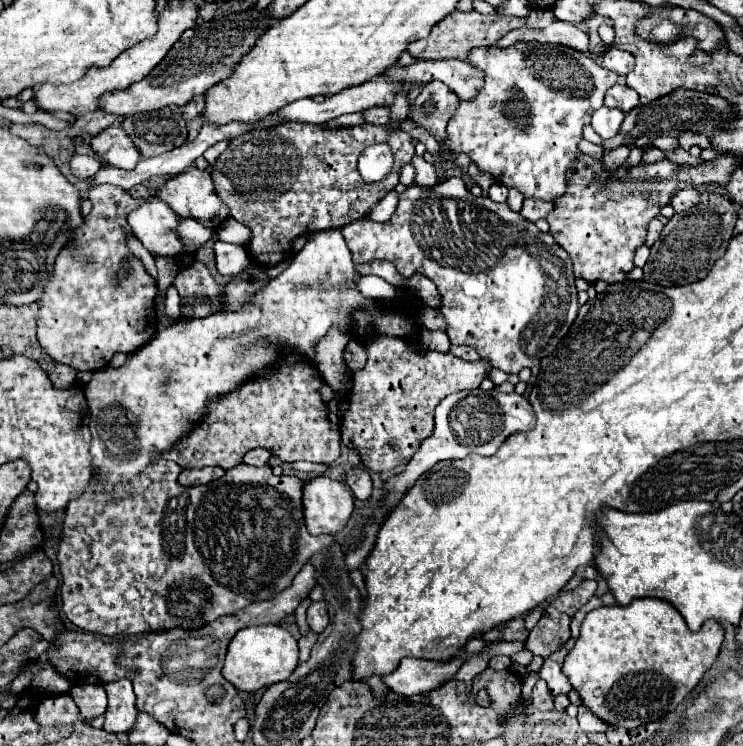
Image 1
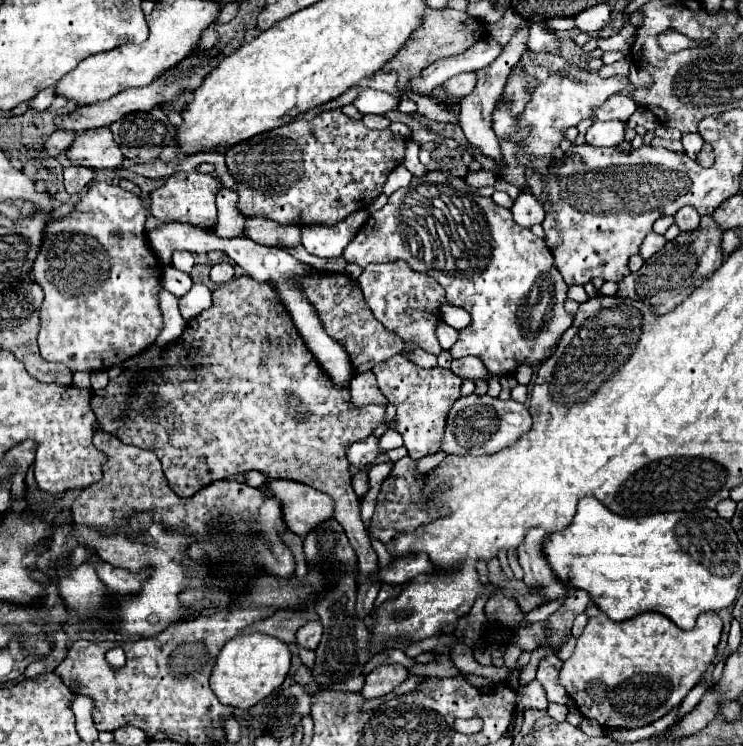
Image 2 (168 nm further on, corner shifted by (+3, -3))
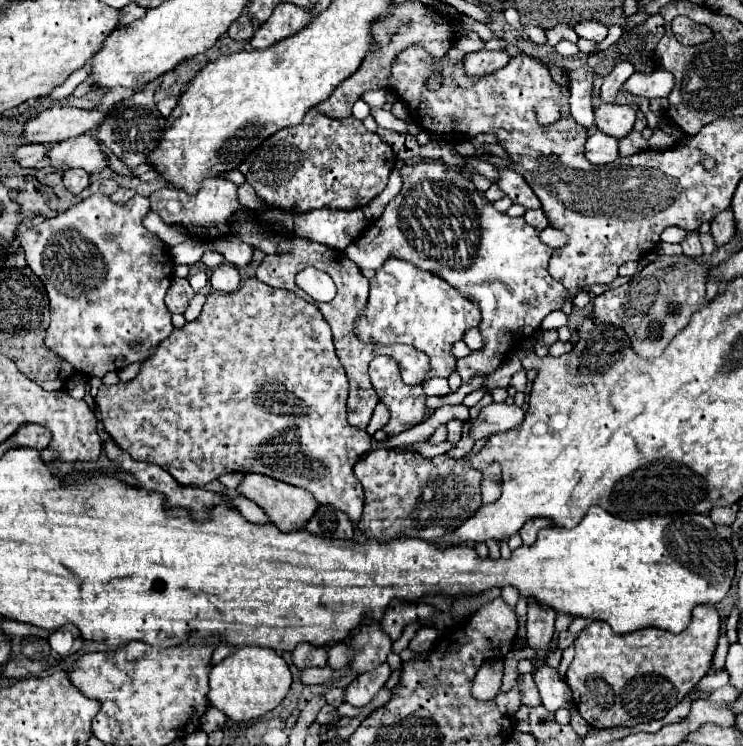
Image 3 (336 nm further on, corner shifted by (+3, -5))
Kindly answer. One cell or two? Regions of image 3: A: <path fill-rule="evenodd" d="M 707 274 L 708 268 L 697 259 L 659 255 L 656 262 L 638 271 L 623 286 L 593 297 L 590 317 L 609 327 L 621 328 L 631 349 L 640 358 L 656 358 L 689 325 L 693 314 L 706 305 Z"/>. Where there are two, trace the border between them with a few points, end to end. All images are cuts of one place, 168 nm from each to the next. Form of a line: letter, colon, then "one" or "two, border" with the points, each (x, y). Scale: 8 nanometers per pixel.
A: one

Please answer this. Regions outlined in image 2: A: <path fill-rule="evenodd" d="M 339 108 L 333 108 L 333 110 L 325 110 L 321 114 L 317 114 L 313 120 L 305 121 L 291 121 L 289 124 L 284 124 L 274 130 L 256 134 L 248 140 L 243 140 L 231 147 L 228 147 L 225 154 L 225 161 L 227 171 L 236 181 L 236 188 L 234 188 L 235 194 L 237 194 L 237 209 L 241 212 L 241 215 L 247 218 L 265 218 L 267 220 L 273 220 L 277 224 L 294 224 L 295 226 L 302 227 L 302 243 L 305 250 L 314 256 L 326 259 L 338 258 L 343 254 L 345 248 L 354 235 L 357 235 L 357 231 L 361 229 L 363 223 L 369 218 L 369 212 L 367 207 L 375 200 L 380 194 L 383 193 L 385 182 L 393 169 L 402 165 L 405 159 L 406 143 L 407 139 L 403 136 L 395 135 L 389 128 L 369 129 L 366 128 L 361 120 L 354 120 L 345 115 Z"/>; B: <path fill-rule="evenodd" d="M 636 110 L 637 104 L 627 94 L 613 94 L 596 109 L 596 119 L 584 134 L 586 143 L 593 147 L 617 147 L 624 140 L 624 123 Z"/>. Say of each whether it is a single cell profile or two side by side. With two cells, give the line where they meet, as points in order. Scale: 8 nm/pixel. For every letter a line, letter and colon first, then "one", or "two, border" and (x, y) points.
A: two, border (366, 209), (359, 209), (332, 225), (314, 224), (302, 227)
B: two, border (596, 119), (618, 119), (623, 123)

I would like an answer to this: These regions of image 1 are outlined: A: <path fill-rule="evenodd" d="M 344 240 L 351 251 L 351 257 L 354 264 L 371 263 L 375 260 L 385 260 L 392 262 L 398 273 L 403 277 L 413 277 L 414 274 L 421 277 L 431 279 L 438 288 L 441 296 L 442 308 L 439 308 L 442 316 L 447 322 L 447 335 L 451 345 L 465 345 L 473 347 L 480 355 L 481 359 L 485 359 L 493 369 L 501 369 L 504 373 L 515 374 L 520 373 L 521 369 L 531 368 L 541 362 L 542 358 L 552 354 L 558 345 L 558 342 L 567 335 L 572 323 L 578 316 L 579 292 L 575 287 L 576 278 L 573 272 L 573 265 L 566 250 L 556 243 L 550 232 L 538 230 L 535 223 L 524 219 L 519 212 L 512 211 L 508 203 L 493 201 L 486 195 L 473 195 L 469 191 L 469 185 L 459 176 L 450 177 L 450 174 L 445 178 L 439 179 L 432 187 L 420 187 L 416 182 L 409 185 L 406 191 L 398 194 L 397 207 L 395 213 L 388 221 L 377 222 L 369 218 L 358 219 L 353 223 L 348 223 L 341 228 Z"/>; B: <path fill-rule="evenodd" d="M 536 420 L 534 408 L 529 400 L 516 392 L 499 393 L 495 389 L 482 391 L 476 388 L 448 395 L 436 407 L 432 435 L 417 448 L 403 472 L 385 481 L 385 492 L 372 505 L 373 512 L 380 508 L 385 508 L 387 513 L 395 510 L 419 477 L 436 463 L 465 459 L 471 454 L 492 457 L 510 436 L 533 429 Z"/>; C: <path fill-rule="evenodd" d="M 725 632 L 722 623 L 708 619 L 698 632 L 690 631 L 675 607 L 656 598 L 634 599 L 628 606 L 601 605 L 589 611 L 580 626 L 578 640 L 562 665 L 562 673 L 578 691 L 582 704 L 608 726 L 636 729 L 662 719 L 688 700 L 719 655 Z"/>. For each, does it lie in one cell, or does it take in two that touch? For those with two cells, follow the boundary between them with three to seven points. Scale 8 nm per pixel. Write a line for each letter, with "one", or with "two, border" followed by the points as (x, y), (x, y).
A: one
B: one
C: one

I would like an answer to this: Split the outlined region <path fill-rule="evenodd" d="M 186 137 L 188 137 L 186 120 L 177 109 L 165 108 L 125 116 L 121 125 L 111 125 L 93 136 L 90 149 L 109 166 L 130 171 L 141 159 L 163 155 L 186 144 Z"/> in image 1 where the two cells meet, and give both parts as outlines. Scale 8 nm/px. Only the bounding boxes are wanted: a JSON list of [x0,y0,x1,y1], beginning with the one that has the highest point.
[[120,109,188,159],[90,125,141,171]]

